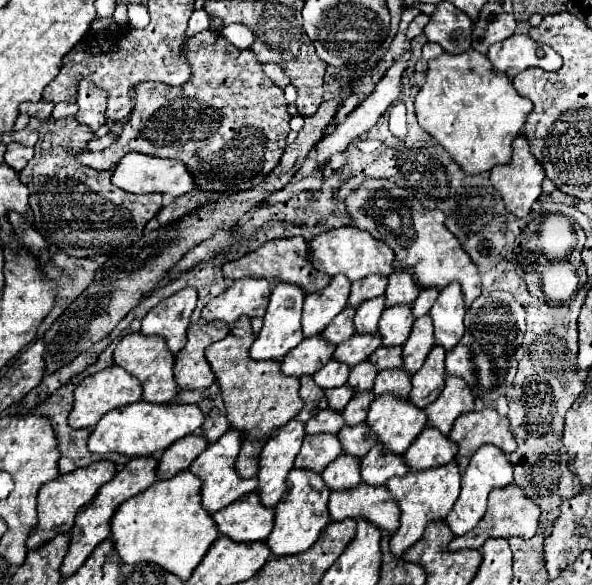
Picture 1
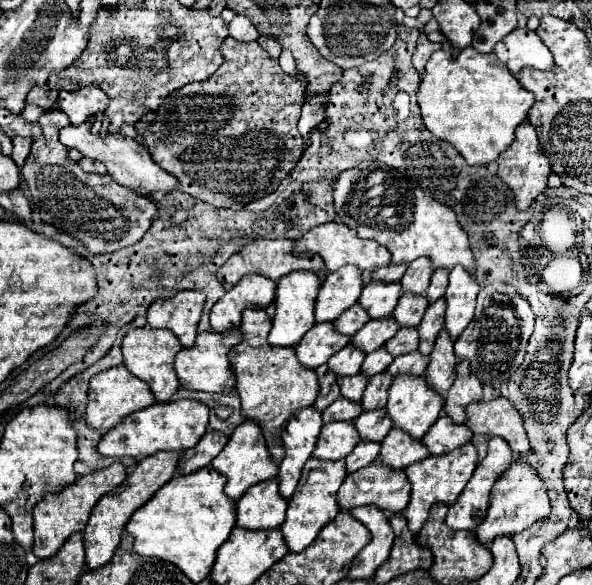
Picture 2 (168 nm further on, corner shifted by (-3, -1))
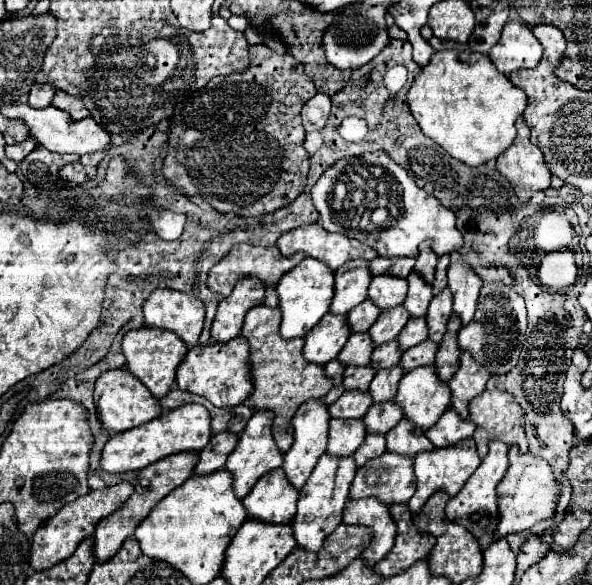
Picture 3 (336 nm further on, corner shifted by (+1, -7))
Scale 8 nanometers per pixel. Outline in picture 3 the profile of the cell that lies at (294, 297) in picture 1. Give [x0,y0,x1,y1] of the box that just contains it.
[277,257,333,339]

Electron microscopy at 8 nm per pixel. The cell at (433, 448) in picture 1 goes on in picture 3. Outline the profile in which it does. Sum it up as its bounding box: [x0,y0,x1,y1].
[427,407,475,447]

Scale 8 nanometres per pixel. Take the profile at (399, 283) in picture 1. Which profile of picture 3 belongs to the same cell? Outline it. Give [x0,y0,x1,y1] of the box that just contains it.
[415,241,437,283]

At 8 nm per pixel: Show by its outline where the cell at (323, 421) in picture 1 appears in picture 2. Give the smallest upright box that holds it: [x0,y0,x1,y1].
[323,397,361,423]

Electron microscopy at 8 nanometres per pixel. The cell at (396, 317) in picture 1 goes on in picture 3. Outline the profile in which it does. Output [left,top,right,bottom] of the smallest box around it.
[403,271,433,317]

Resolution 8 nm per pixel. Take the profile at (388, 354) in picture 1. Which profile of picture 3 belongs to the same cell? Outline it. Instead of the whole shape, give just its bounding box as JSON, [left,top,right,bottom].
[397,317,429,351]

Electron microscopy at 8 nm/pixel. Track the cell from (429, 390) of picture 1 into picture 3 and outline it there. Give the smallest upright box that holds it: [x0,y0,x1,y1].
[435,313,461,381]

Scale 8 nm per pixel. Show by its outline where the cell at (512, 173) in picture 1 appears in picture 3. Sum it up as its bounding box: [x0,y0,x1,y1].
[497,117,551,203]

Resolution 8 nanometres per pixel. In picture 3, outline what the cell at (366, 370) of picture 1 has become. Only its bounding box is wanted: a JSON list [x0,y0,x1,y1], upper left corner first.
[371,339,401,371]

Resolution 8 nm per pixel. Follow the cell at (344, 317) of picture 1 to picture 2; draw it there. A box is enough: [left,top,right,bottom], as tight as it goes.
[333,303,369,337]

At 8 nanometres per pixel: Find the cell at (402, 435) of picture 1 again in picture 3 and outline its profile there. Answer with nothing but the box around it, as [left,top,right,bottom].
[395,365,451,431]

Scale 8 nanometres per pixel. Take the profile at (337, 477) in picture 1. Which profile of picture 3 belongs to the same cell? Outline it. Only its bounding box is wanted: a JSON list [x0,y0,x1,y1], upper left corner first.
[353,435,387,467]

